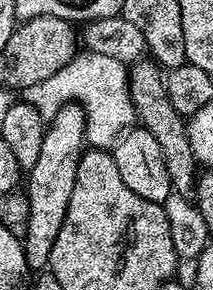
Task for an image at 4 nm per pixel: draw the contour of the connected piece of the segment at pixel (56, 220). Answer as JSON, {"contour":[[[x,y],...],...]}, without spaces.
{"contour":[[[64,104],[59,114],[55,114],[52,120],[48,121],[43,150],[39,150],[39,159],[27,172],[30,213],[23,243],[25,261],[31,270],[45,270],[49,267],[51,246],[55,246],[55,238],[63,227],[63,218],[67,218],[67,202],[71,202],[71,190],[75,190],[75,174],[79,170],[81,153],[86,151],[86,148],[85,111],[79,104]]]}

